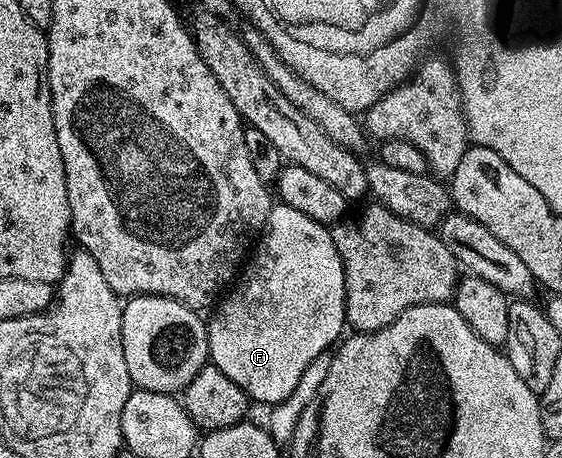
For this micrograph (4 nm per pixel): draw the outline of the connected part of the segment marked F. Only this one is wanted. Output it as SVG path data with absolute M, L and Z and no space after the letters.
M281 204L271 205L266 222L261 228L260 237L257 239L256 245L253 247L252 253L249 255L248 261L241 271L240 277L233 283L229 293L217 303L214 312L215 314L211 318L208 318L208 325L206 327L208 348L210 349L209 361L212 365L220 368L220 372L224 372L224 376L228 376L228 380L232 380L232 384L236 384L241 388L246 393L247 398L253 400L255 403L268 402L267 404L275 404L286 400L286 397L296 388L296 384L300 383L300 378L304 375L305 369L318 356L327 353L343 337L344 331L347 329L344 264L340 260L340 252L336 252L336 244L334 243L334 235L331 227L325 222L312 220L312 216L304 216L304 212L296 212L296 208L292 208L291 206L283 206Z

